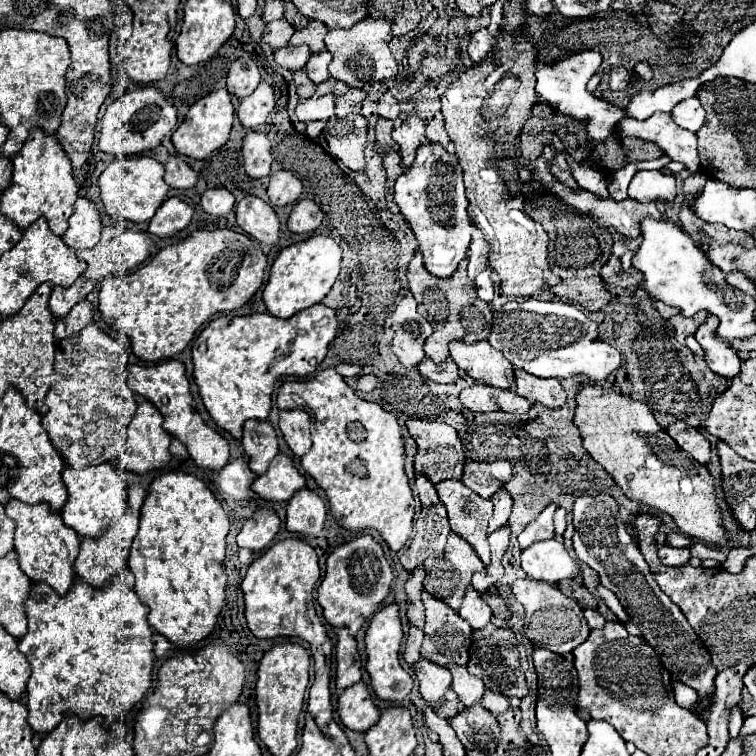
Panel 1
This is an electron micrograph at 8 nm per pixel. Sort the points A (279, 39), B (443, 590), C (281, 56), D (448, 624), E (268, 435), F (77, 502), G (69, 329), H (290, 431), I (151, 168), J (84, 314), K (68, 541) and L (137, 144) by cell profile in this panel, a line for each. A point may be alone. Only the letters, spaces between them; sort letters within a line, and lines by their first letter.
A
B
C
D
E
F
G J
H
I
K
L

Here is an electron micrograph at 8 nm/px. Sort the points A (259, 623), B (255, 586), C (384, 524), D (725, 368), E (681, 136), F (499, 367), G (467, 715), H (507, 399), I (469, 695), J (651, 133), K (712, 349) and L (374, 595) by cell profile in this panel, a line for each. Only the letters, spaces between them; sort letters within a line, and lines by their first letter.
A B
C
D K
E J
F
G
H
I
L

